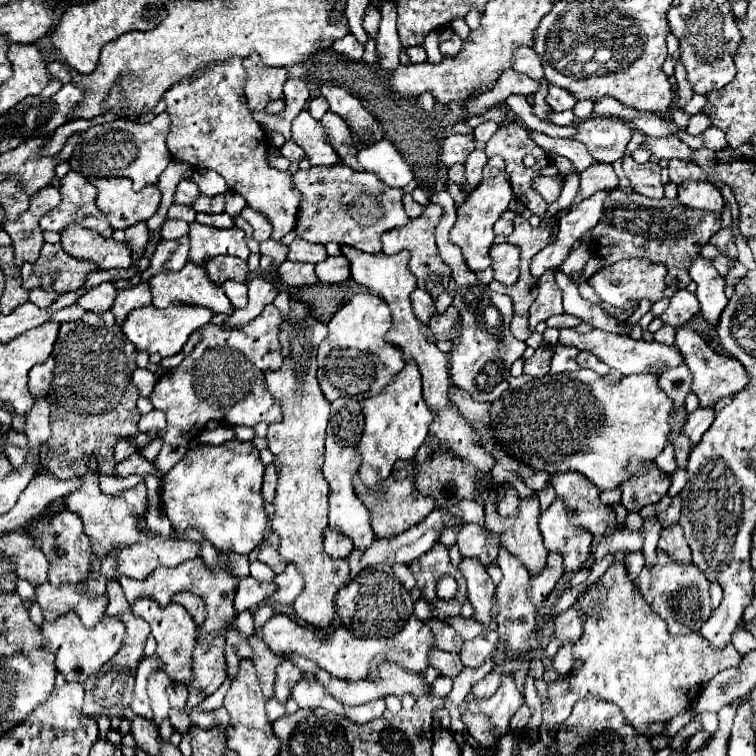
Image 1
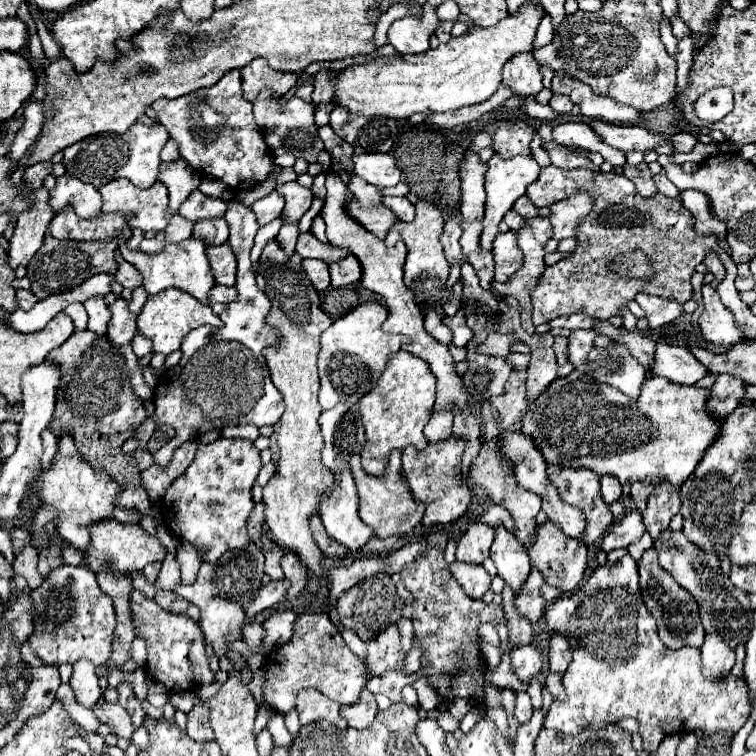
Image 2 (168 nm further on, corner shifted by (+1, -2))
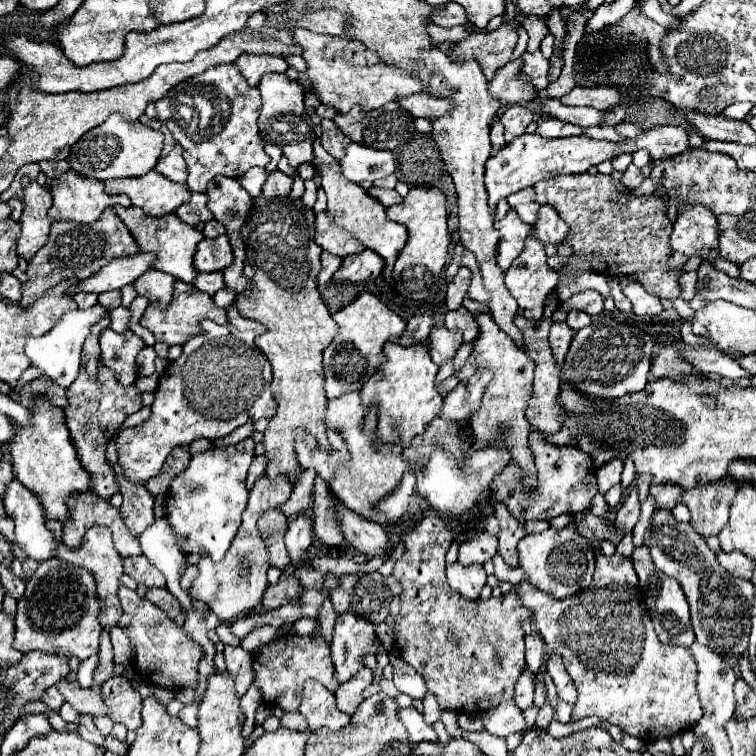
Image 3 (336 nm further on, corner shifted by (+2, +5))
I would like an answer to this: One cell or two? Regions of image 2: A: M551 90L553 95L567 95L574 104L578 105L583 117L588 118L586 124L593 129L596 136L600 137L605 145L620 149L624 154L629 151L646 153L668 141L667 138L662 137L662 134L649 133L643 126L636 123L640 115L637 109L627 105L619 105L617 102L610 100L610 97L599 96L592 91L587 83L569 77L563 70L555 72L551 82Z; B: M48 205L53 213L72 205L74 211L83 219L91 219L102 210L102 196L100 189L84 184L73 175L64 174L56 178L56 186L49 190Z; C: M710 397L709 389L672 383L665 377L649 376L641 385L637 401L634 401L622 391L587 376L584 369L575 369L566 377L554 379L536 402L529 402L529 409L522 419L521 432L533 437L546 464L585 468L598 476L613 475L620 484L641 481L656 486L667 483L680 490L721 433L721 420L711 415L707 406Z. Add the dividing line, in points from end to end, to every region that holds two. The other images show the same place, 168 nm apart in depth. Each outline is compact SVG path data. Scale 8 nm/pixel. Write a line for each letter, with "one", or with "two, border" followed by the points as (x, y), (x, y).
A: two, border (588, 118), (599, 118), (614, 123), (635, 123)
B: one
C: one

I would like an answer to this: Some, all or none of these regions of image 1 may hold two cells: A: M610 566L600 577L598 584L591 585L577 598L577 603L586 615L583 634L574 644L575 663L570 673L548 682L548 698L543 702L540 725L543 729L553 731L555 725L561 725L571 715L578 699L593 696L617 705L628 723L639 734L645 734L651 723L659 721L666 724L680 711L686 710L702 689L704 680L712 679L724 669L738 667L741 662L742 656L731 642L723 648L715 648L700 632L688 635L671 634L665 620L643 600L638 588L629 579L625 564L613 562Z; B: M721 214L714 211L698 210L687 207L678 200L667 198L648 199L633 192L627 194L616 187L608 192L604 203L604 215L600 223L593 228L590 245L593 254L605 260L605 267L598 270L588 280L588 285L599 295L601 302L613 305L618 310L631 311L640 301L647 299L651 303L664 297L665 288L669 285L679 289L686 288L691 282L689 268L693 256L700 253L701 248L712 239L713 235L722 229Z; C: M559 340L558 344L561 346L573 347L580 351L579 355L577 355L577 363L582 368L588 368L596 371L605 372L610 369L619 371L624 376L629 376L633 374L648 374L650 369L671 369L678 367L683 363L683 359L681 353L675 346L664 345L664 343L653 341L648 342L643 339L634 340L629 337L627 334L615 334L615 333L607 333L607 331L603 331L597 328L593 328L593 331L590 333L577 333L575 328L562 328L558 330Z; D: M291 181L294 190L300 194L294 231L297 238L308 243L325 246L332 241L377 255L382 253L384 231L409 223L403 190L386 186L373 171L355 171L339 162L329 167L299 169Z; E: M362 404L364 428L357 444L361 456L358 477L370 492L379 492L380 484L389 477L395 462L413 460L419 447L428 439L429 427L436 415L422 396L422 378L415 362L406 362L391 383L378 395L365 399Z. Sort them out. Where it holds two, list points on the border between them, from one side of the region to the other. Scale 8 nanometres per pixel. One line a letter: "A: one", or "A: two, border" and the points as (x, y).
A: one
B: two, border (606, 266), (617, 260), (629, 258), (659, 262), (665, 268), (664, 280), (667, 285)
C: two, border (580, 351), (584, 350), (595, 354), (610, 368)
D: one
E: one

